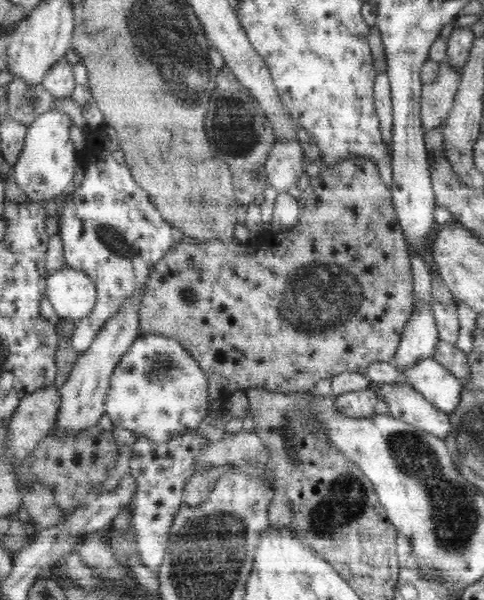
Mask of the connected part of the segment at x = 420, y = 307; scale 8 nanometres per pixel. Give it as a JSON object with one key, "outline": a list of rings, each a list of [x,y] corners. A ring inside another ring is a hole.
{"outline":[[[414,302],[414,309],[401,334],[401,342],[393,358],[393,364],[401,372],[418,360],[434,355],[440,338],[437,323],[429,303]]]}

